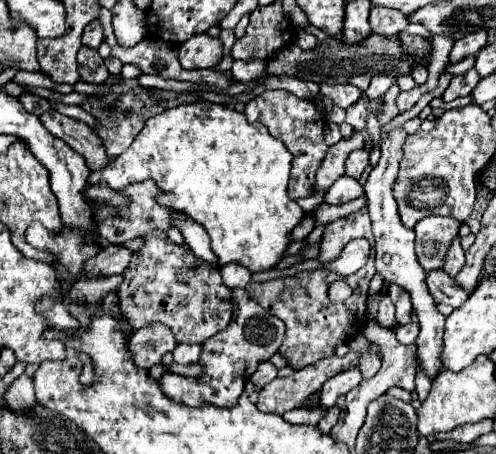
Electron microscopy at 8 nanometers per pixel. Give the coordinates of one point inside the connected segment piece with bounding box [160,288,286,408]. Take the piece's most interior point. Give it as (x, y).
(229, 358)

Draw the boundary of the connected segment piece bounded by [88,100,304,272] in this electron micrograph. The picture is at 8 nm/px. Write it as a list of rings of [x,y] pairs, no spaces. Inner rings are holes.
[[[200,100],[148,120],[126,152],[104,170],[90,172],[88,184],[104,180],[112,190],[122,190],[134,182],[154,180],[164,190],[160,204],[186,212],[206,228],[220,264],[238,262],[250,272],[260,272],[278,264],[290,230],[304,216],[286,194],[290,162],[288,148],[264,124],[250,124],[242,112]]]

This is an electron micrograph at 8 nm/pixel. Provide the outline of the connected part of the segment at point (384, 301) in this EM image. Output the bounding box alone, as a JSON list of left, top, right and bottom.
[376,292,396,328]

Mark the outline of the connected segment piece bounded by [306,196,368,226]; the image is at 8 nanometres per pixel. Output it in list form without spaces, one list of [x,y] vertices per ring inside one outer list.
[[[360,196],[360,198],[356,198],[354,202],[346,202],[346,204],[340,204],[340,206],[324,204],[324,202],[322,202],[316,210],[308,212],[306,216],[312,216],[312,220],[314,220],[316,226],[328,224],[328,222],[334,222],[334,220],[338,220],[338,218],[344,218],[344,216],[350,216],[350,214],[362,210],[362,208],[366,206],[366,200],[368,200],[366,196]]]

